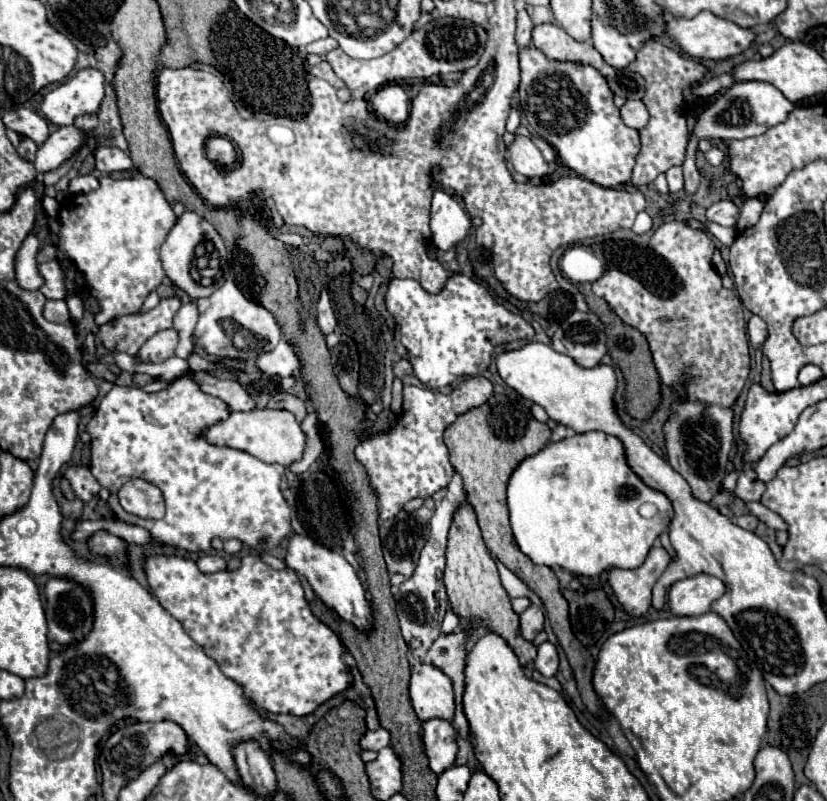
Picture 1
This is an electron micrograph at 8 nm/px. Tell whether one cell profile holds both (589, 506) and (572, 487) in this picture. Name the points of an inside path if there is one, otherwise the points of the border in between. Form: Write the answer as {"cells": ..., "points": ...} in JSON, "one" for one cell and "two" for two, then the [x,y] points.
{"cells":"one","points":[[584,498]]}

